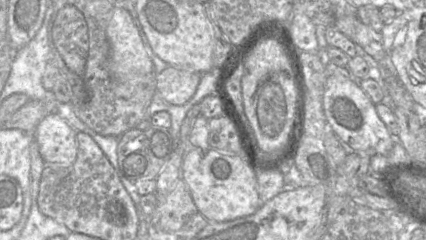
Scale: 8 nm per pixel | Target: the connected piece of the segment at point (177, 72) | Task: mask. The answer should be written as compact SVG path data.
M170 66L156 74L156 91L170 104L184 105L194 96L202 74Z

